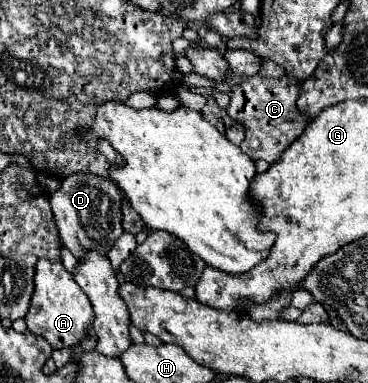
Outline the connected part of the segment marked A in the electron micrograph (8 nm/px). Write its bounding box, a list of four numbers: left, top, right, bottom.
[25,259,93,349]

